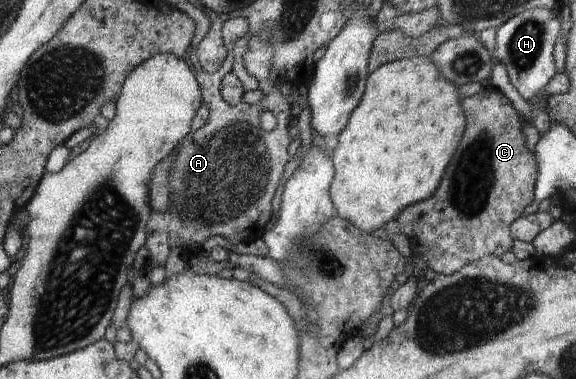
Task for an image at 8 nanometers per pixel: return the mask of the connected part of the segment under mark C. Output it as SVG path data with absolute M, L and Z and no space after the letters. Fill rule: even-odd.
M494 87L464 98L462 108L466 112L466 132L450 160L450 166L446 168L440 187L431 198L411 205L395 219L401 232L408 237L414 256L424 260L427 268L437 275L450 275L459 272L464 264L475 262L487 255L501 257L510 251L514 240L510 226L534 208L539 171L534 161L534 153L526 148L524 128L530 122Z

